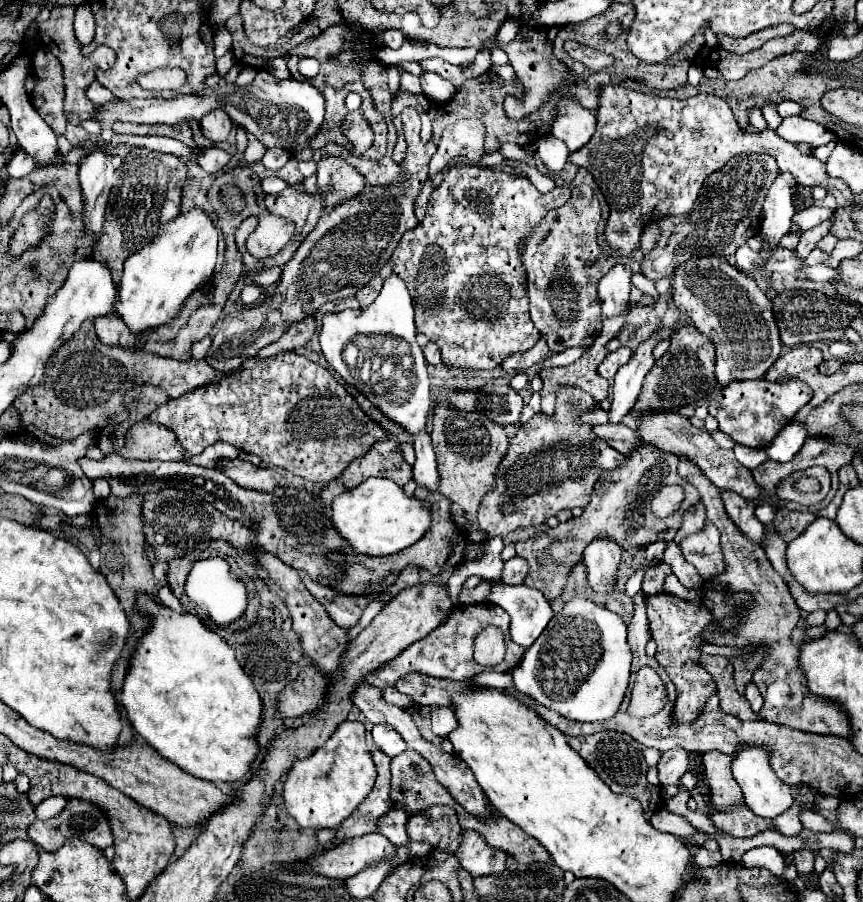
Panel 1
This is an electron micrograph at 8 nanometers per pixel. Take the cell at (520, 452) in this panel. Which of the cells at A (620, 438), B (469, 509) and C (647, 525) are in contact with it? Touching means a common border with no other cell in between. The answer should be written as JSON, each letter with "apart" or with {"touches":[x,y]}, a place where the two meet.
{"A":{"touches":[606,442]},"B":{"touches":[491,490]},"C":{"touches":[598,478]}}

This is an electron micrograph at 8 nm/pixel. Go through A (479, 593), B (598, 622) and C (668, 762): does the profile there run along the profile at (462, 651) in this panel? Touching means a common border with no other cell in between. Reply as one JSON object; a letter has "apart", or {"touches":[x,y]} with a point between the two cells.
{"A":{"touches":[472,603]},"B":{"touches":[519,661]},"C":"apart"}

